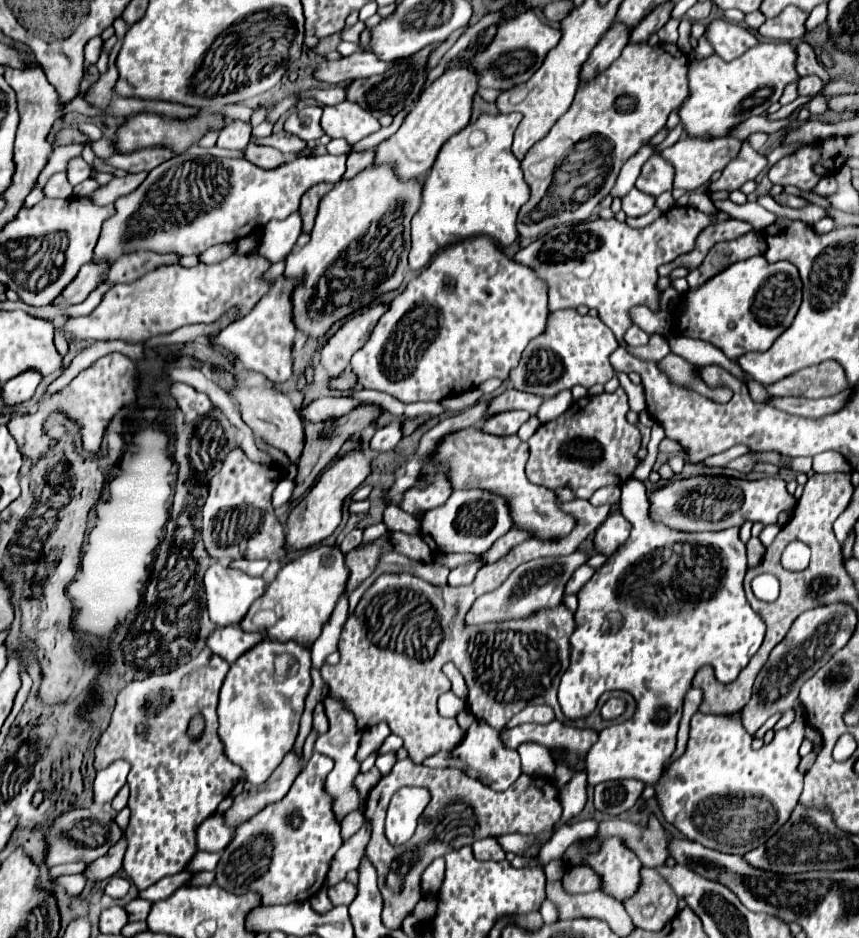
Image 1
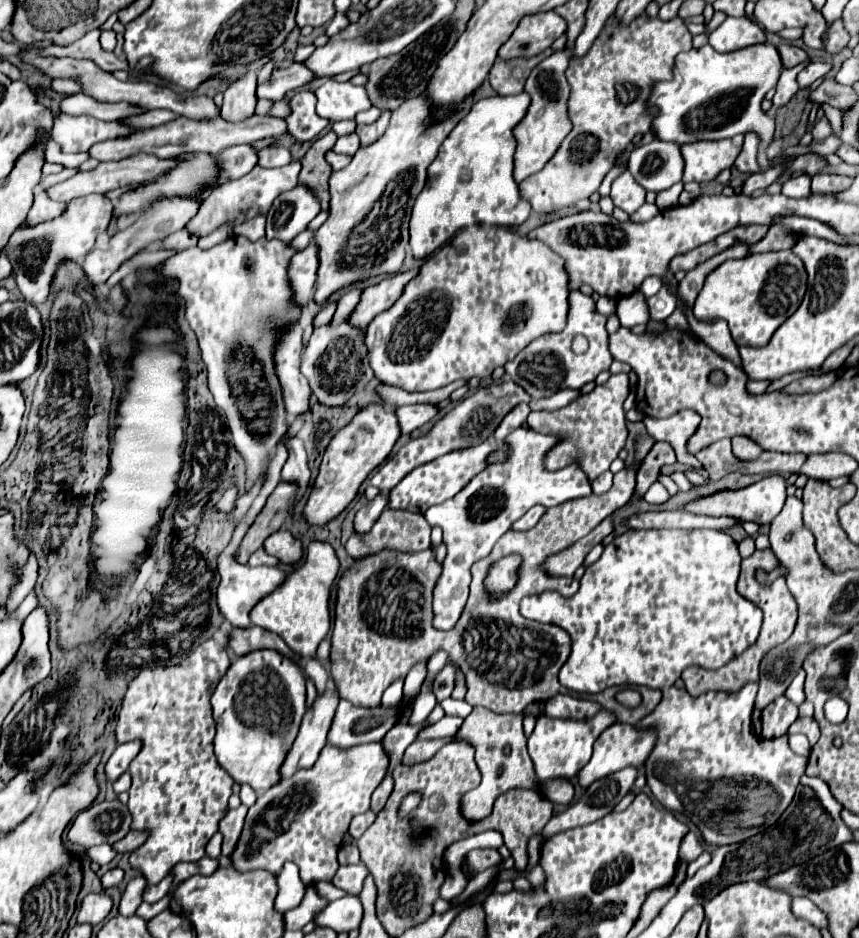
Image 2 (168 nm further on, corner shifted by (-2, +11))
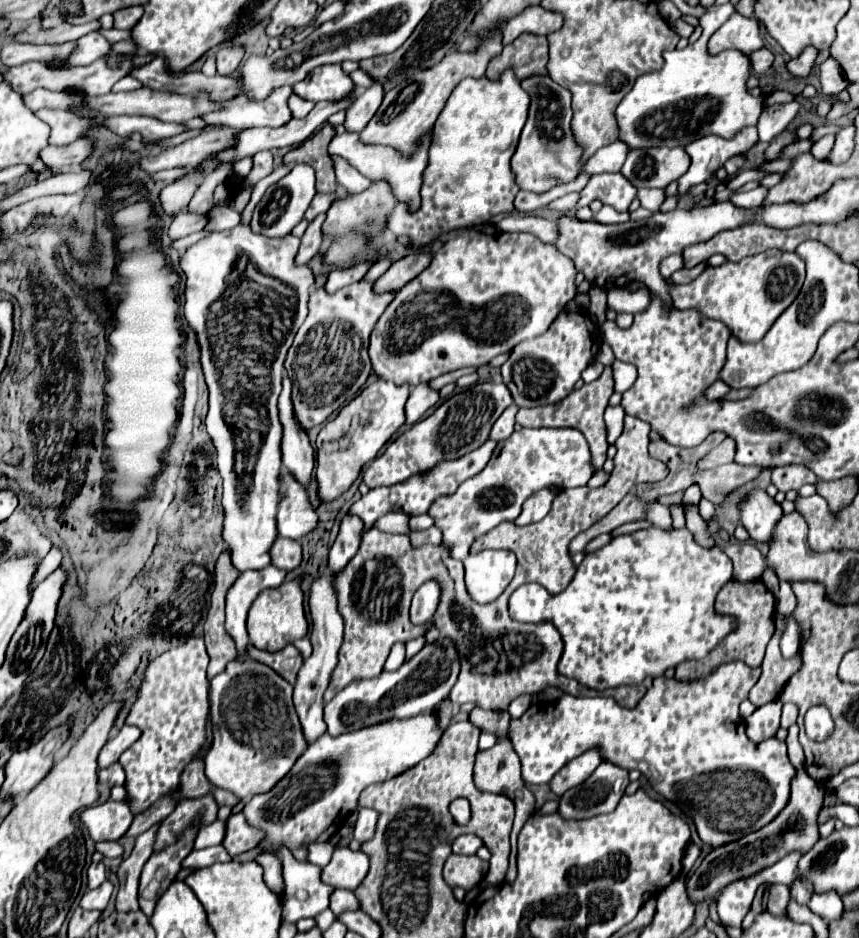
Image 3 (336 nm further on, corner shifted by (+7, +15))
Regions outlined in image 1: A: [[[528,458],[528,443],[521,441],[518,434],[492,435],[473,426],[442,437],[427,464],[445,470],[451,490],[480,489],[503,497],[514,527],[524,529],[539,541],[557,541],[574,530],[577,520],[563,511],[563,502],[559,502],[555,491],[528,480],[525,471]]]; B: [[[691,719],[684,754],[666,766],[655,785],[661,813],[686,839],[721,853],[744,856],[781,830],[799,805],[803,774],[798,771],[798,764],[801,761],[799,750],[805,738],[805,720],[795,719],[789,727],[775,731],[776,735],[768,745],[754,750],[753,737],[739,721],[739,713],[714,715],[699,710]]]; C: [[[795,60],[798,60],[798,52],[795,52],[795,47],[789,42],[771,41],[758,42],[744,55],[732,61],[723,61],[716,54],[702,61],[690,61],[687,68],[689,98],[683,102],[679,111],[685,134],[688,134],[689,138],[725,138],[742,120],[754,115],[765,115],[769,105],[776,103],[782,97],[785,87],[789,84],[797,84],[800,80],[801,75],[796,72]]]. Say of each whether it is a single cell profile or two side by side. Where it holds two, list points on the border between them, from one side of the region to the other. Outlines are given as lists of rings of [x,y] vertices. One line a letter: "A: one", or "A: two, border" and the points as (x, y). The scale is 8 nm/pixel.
A: one
B: one
C: one

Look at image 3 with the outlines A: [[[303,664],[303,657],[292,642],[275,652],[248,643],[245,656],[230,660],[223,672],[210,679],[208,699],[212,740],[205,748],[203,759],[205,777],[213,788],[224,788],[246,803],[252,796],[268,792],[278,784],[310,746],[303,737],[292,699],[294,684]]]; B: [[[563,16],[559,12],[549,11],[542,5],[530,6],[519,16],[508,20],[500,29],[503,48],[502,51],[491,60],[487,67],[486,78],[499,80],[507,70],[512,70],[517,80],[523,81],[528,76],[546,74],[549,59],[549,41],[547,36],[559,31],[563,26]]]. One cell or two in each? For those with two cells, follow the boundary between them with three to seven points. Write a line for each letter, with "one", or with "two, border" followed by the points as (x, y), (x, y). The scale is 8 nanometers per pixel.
A: two, border (245, 656), (266, 663), (293, 685)
B: two, border (546, 37), (541, 34), (523, 32), (503, 45)

